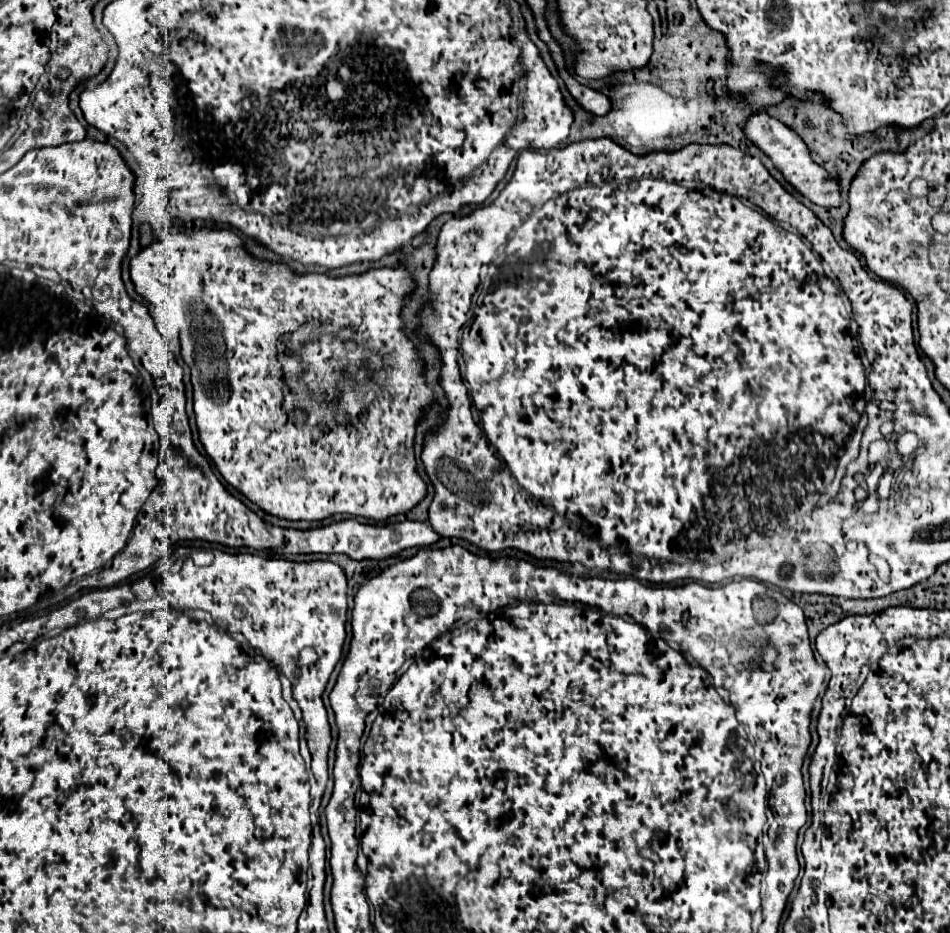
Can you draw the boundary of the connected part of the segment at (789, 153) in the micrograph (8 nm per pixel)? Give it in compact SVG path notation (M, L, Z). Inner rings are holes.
M763 112L763 114L755 114L755 116L749 118L749 122L747 122L747 138L755 146L759 146L773 160L773 164L783 172L787 182L793 184L793 188L797 192L801 192L807 200L811 200L817 206L825 206L825 208L841 206L841 194L839 194L837 180L831 178L825 168L817 166L809 158L807 146L801 142L801 138L791 128L787 128L779 120L771 118L767 112Z

